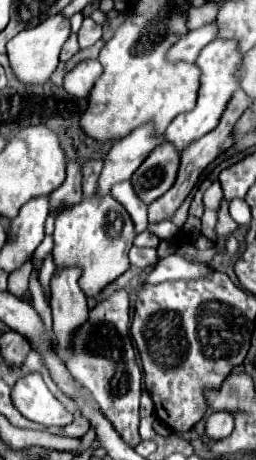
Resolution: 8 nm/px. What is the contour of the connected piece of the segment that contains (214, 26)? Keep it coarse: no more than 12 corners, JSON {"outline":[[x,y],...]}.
{"outline":[[219,23],[193,29],[171,47],[171,61],[195,63],[199,51],[217,39]]}

